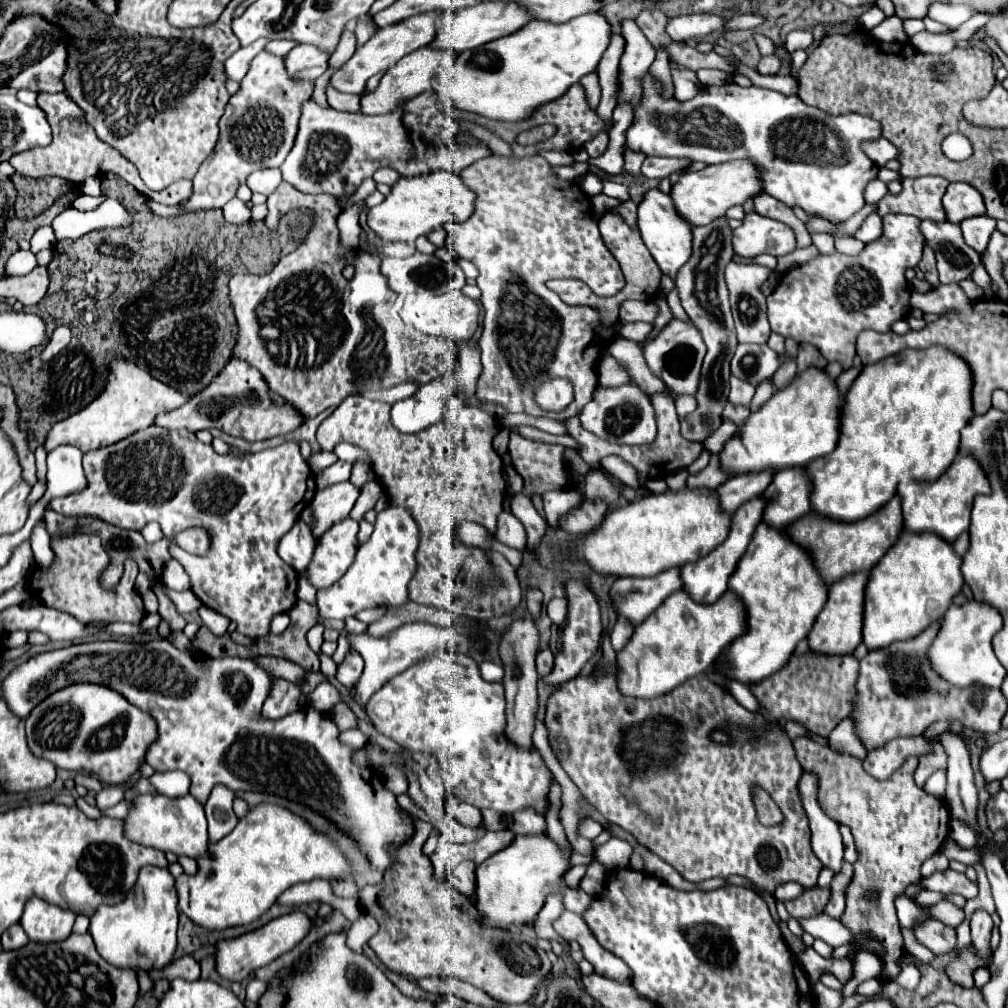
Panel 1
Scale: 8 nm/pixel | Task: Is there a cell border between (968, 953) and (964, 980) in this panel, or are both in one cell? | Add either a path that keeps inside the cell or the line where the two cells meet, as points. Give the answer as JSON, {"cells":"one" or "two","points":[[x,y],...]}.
{"cells":"one","points":[[960,967]]}

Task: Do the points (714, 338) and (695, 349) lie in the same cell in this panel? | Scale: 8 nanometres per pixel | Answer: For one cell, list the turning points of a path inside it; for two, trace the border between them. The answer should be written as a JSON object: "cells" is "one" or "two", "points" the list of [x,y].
{"cells":"two","points":[[689,320],[692,321],[692,323],[700,330],[701,336],[703,337],[703,342],[707,347],[707,351],[702,363],[700,384],[695,395]]}

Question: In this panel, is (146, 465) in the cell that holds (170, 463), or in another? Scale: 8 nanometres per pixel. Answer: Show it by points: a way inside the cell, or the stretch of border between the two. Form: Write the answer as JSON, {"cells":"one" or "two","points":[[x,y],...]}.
{"cells":"one","points":[[156,459]]}

